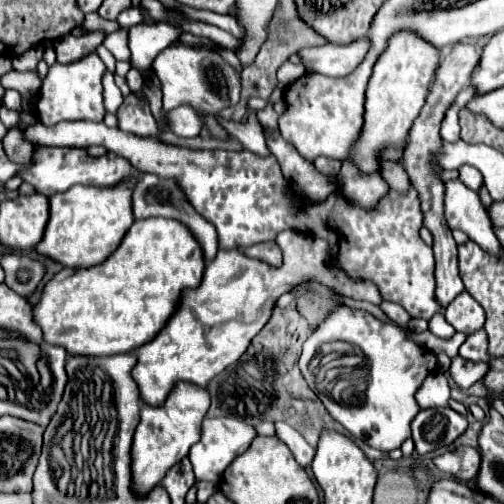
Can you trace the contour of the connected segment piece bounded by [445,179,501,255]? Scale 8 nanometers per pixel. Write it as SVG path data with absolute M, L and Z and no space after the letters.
M459 179L445 181L445 219L451 229L461 229L471 241L487 253L497 255L501 243L493 233L489 215L479 201L479 195L465 187Z

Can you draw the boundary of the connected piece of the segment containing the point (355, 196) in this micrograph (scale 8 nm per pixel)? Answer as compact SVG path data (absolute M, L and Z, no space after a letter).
M343 163L339 171L339 183L343 195L361 203L363 207L373 207L387 193L389 185L377 173L361 173L357 165Z

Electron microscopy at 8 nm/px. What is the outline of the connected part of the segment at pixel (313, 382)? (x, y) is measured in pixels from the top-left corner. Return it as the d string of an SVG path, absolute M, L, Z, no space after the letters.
M341 307L333 309L303 343L299 367L309 387L317 393L335 421L339 421L353 437L365 441L367 445L381 451L391 451L401 447L403 441L411 437L411 421L421 411L415 401L415 393L419 391L425 377L437 371L437 357L433 351L411 341L405 329L379 321L367 311Z

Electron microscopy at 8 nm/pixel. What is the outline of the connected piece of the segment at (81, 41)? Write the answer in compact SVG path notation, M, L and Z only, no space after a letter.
M93 31L85 33L81 37L67 35L63 39L55 39L55 51L57 51L57 61L59 63L73 63L81 59L85 53L91 53L105 41L105 31Z

